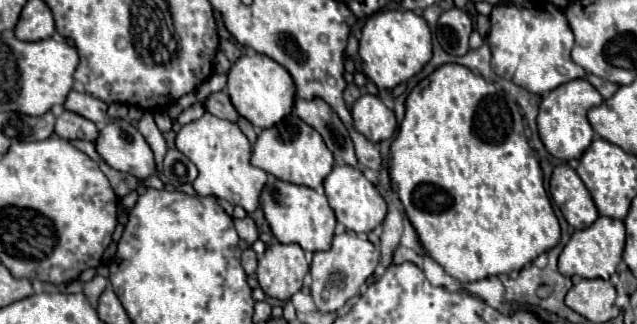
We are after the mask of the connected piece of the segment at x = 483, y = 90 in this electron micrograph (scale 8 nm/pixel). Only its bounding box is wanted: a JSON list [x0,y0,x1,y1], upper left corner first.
[388,63,560,281]

